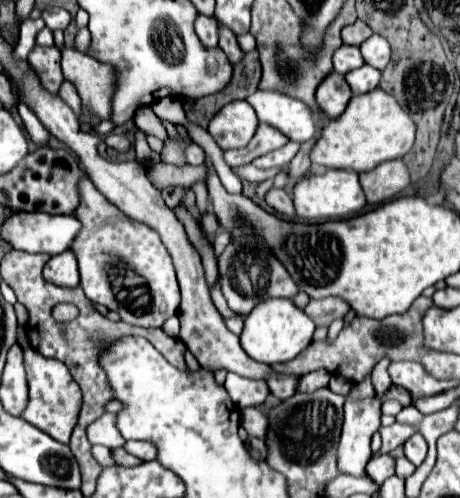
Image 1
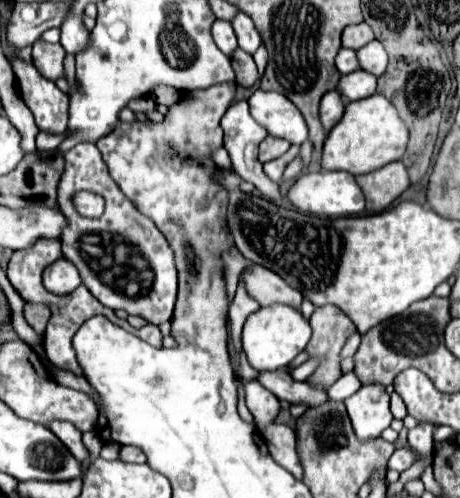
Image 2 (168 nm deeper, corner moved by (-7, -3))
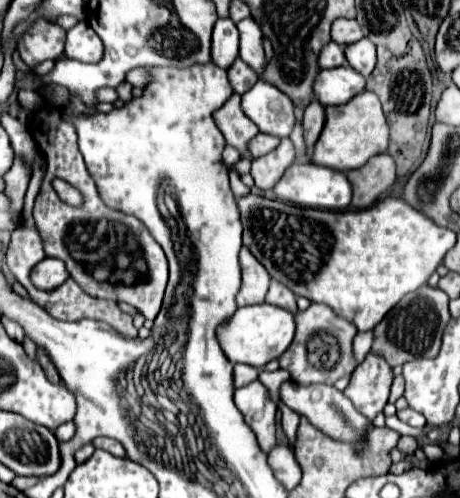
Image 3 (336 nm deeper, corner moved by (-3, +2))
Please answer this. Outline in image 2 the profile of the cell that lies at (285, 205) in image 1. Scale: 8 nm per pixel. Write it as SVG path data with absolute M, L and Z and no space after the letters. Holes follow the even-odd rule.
M241 100L241 102L235 102L227 112L225 116L221 118L221 128L225 130L225 150L229 152L231 156L231 162L233 162L233 170L245 180L245 182L251 182L255 184L255 188L269 200L275 200L275 198L281 198L281 192L279 192L279 184L269 180L261 168L261 162L257 160L257 148L261 144L261 140L267 138L267 130L261 128L253 116L249 114L249 104L247 100Z

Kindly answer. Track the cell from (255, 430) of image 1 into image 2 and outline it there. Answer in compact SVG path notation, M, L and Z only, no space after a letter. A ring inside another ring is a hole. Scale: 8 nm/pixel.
M271 424L263 430L263 438L269 446L269 454L277 464L281 464L285 470L289 470L297 480L303 478L303 468L297 456L297 444L295 444L295 432L285 424Z

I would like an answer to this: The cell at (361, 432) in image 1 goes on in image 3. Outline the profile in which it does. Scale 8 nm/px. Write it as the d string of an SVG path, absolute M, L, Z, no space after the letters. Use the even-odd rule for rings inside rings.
M369 353L365 361L353 371L351 383L343 393L351 399L361 415L373 421L387 405L391 381L391 367L385 363L385 359Z

